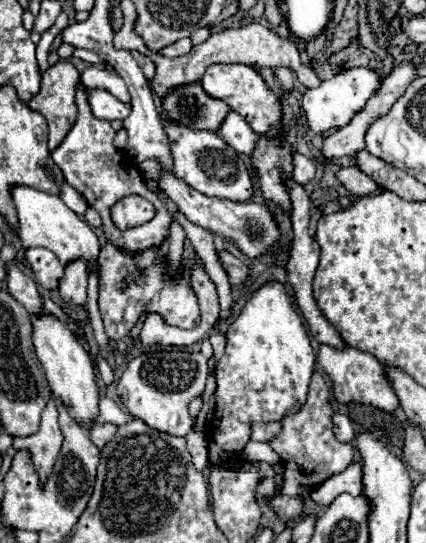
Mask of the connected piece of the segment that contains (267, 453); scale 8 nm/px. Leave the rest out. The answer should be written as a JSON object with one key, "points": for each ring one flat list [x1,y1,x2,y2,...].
{"points":[[250,442,244,448,244,456,250,460,260,460,260,462,268,462,268,464,280,462,280,456,270,448,268,442]]}

